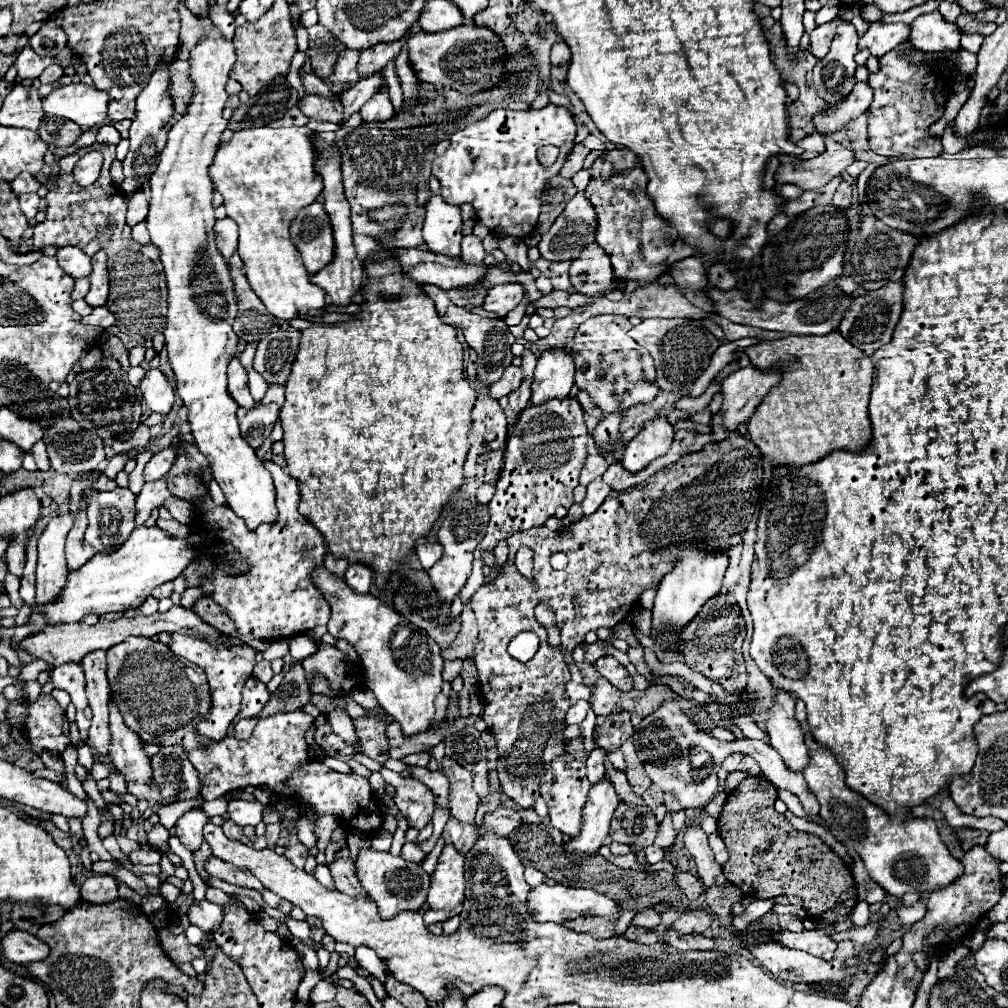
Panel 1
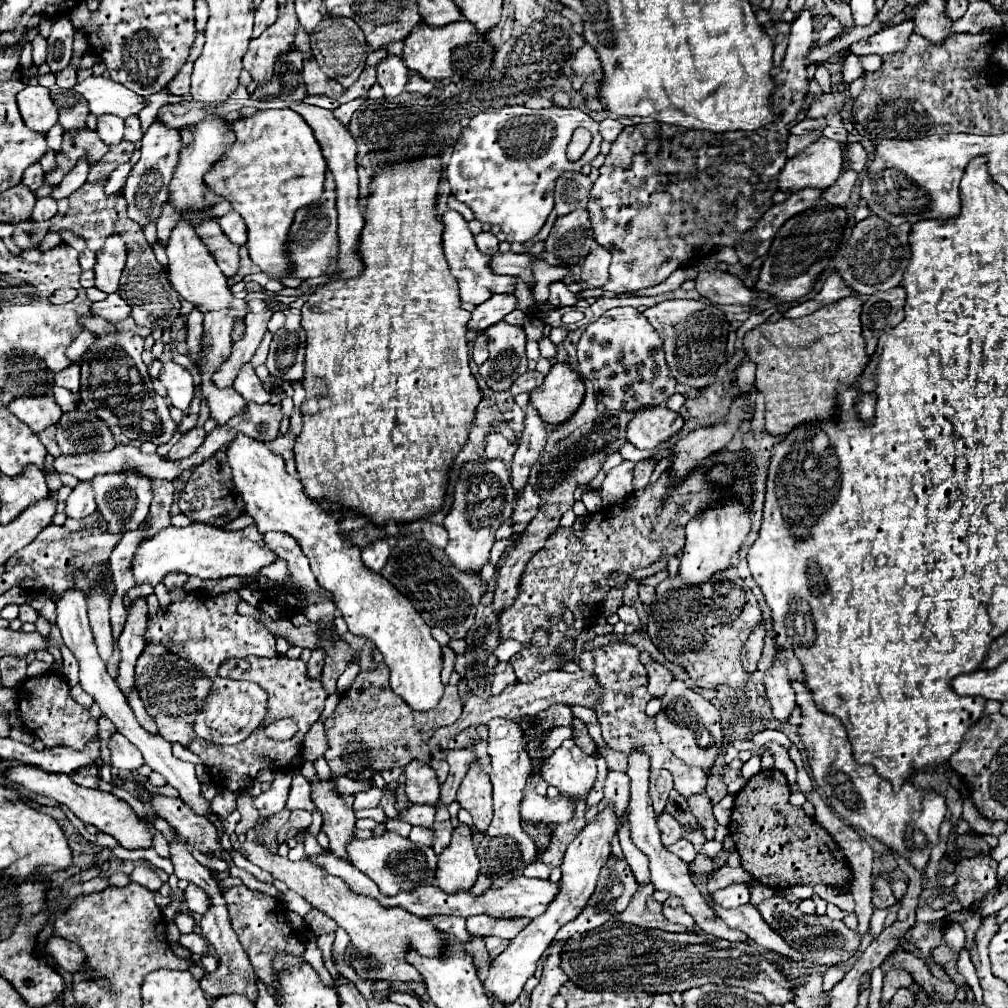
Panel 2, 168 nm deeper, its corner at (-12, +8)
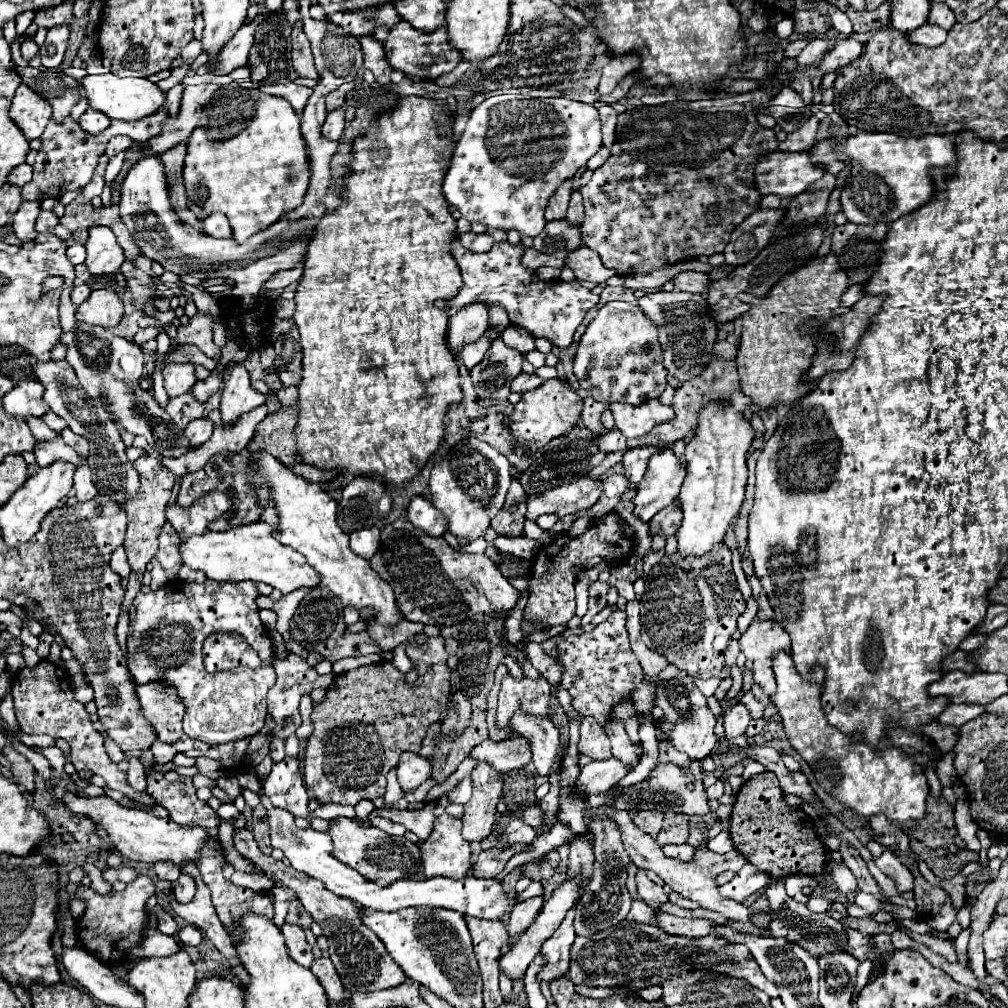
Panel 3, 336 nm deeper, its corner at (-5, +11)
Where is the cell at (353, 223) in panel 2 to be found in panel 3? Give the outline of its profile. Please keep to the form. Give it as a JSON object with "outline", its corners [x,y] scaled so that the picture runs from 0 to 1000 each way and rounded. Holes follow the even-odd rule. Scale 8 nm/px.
{"outline":[[[283,82],[283,84],[265,84],[259,88],[261,92],[267,92],[267,94],[273,94],[273,96],[281,96],[283,100],[289,102],[289,106],[293,108],[293,112],[299,116],[301,114],[301,108],[309,96],[309,88],[307,86],[299,86],[299,84],[293,84],[293,82]]]}

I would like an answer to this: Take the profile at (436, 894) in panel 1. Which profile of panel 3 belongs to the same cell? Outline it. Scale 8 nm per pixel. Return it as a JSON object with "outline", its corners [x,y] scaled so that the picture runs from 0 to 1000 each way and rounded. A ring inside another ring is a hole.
{"outline":[[[443,807],[434,811],[426,832],[418,836],[422,870],[461,870],[467,862],[465,848],[465,834],[457,830],[457,813]]]}

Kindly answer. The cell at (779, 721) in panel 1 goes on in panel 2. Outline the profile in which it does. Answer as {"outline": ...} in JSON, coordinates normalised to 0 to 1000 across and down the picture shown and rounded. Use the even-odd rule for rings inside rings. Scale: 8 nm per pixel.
{"outline":[[[770,643],[768,657],[758,671],[758,683],[760,683],[766,708],[774,716],[780,716],[784,706],[790,702],[784,675],[796,675],[796,659],[788,651],[786,643],[782,645]]]}

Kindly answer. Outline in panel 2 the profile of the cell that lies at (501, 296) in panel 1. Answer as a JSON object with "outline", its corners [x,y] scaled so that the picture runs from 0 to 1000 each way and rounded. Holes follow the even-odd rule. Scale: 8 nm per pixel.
{"outline":[[[488,294],[486,298],[474,302],[468,308],[468,315],[464,317],[464,327],[480,329],[482,325],[496,319],[504,310],[508,310],[512,304],[510,294]]]}

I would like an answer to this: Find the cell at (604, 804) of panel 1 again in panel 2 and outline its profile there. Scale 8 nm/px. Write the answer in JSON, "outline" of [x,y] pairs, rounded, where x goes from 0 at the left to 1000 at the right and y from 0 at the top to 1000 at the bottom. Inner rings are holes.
{"outline":[[[601,802],[601,806],[595,806],[593,813],[589,813],[589,817],[583,817],[575,825],[575,829],[571,829],[571,833],[563,839],[560,855],[558,855],[558,871],[554,875],[554,879],[556,879],[554,889],[550,889],[544,903],[538,909],[534,909],[532,913],[528,913],[506,935],[506,938],[488,954],[484,970],[480,972],[480,980],[482,980],[482,984],[486,984],[486,990],[498,992],[498,996],[506,996],[516,988],[522,972],[530,968],[532,956],[534,956],[536,948],[540,946],[540,942],[548,937],[552,925],[579,903],[583,891],[587,889],[587,885],[591,881],[593,867],[605,849],[605,833],[609,831],[609,827],[611,827],[609,806],[605,806],[605,802]]]}

